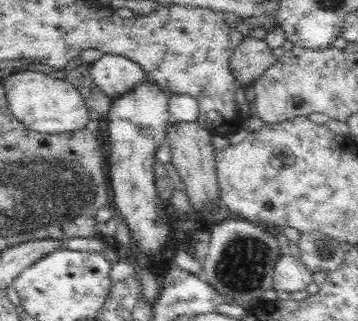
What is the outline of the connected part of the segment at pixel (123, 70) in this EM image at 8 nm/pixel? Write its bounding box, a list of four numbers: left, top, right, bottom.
[89,54,151,100]

